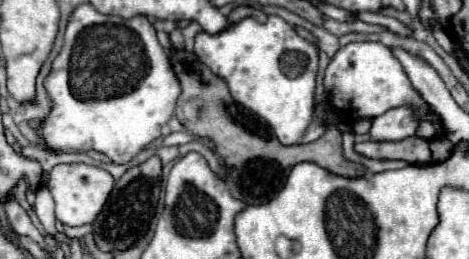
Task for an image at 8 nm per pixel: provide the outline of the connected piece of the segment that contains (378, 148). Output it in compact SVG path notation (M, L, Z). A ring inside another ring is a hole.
M417 135L401 141L381 141L381 143L363 141L363 143L357 143L355 149L361 155L373 157L373 159L403 159L413 165L425 165L431 161L429 141Z

